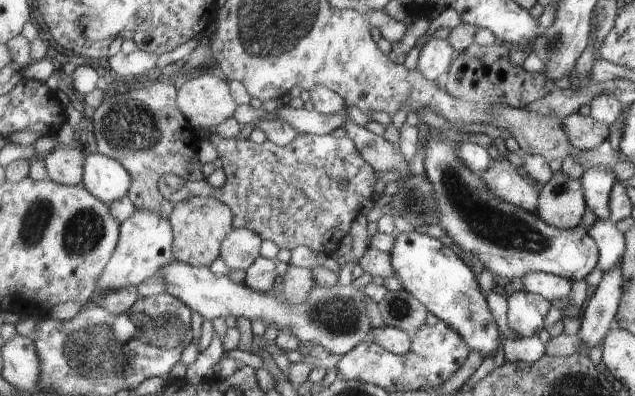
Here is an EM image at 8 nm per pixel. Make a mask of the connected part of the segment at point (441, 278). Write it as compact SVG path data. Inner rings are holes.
M417 231L403 233L397 236L391 258L403 289L417 297L439 321L453 327L471 350L479 351L484 359L495 357L499 346L503 347L497 321L487 305L473 269L451 247Z

